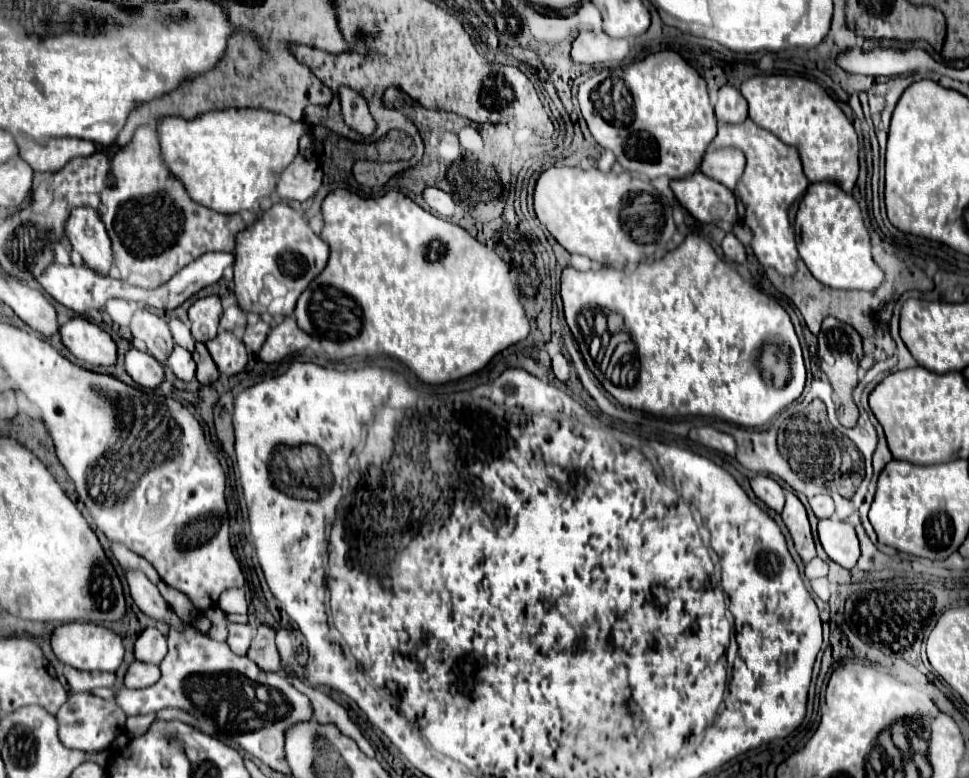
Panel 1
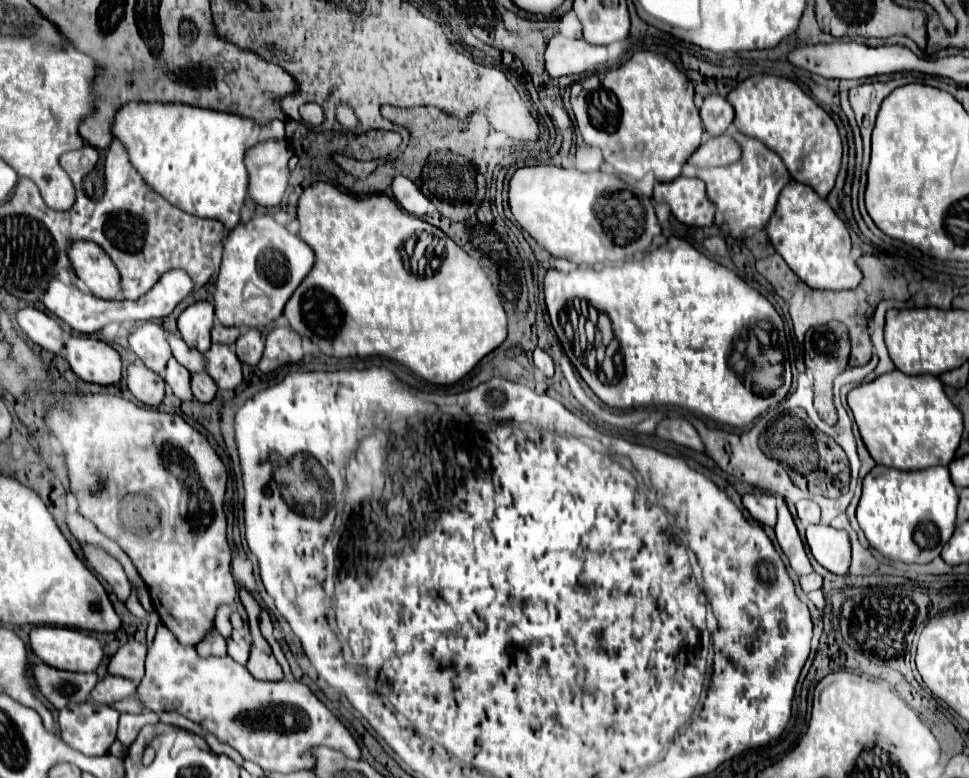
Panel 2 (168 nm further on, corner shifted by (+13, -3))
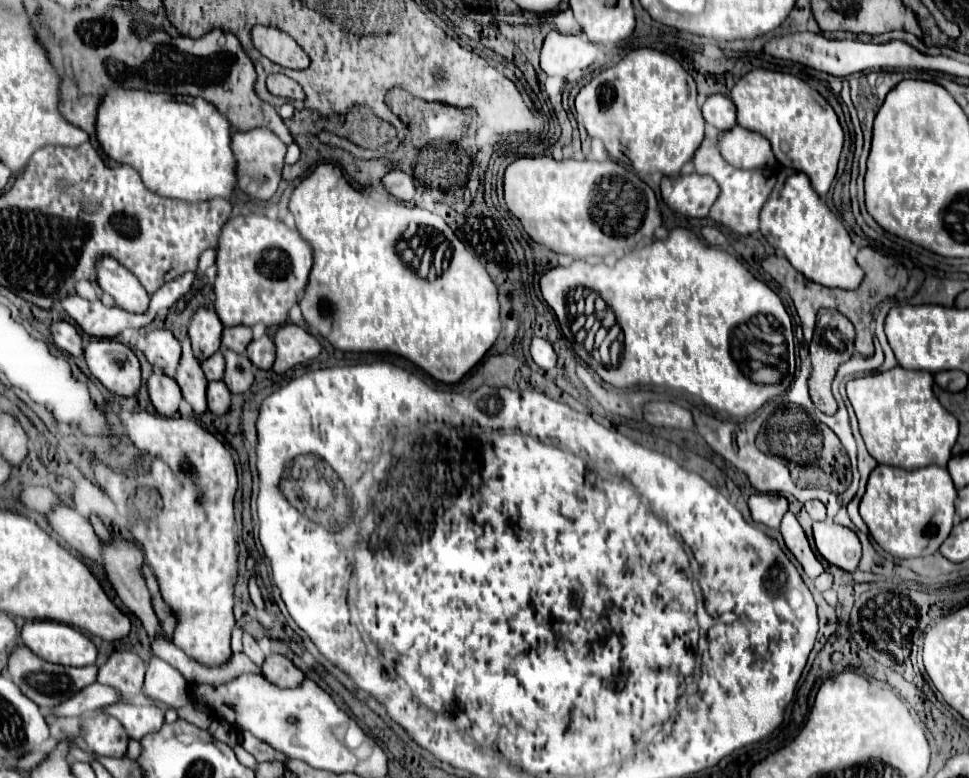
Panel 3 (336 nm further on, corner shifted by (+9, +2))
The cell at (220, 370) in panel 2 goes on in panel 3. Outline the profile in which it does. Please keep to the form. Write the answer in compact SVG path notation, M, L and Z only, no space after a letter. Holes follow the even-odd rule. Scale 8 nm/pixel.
M221 346L219 352L225 356L223 382L227 384L231 394L245 392L253 384L253 364L247 356L241 356L233 350L225 350L225 346Z

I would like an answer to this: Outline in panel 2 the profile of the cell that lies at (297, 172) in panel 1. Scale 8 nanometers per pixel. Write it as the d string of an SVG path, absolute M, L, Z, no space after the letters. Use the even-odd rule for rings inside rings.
M263 141L245 153L249 197L263 207L279 205L289 181L287 161L293 149L287 141Z

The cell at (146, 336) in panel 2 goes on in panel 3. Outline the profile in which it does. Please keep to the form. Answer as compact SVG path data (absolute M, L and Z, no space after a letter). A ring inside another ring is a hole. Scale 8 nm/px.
M159 326L159 328L153 328L145 340L147 340L147 346L143 354L149 360L149 364L159 368L163 374L175 378L181 346L179 346L179 340L173 336L173 332L167 330L165 326Z

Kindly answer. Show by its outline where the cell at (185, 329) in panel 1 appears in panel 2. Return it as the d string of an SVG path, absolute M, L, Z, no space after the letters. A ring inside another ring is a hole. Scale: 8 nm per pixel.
M169 335L169 345L173 349L173 357L185 365L191 373L199 373L205 371L205 355L199 353L197 349L191 349L189 345L185 345L185 341L181 339L181 335Z

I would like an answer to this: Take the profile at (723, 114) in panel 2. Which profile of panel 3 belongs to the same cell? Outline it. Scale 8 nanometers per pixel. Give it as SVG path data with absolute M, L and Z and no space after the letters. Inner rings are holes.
M713 94L707 98L707 102L703 104L703 118L707 124L715 126L721 132L731 130L733 124L737 124L735 106L733 106L731 98L723 96L723 94Z

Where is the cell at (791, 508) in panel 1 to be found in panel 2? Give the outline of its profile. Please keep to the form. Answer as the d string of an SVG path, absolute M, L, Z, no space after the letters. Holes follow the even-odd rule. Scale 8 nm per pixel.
M779 503L777 511L779 511L779 519L777 519L777 525L775 525L775 533L777 533L777 541L781 545L781 551L789 559L789 565L793 567L793 571L797 575L813 573L813 567L811 567L811 563L809 563L809 559L805 555L803 541L801 541L801 537L797 533L797 527L793 523L793 517L791 517L787 505Z

